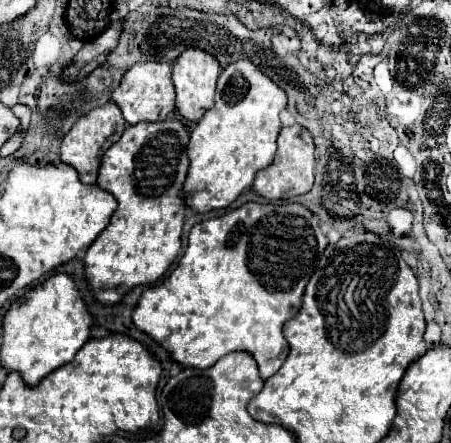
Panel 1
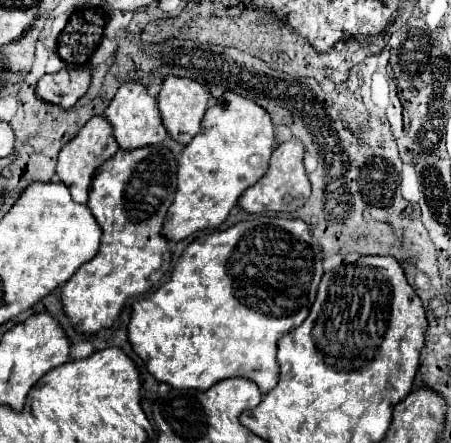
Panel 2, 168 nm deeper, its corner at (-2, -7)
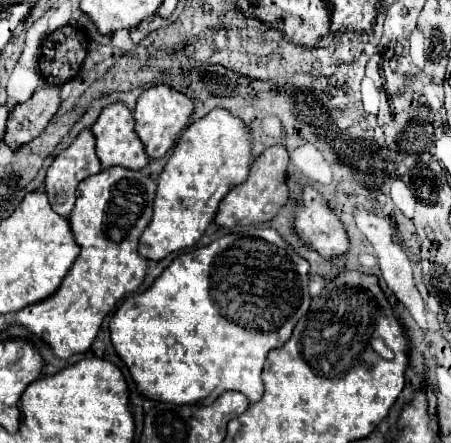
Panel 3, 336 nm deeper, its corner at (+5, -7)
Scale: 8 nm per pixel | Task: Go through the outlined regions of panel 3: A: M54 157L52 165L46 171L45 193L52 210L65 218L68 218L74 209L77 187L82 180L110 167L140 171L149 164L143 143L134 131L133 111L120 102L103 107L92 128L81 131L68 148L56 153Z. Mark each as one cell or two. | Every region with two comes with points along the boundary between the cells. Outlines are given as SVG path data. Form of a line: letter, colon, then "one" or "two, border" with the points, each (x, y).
A: two, border (91, 128), (94, 140), (94, 153), (101, 170)

